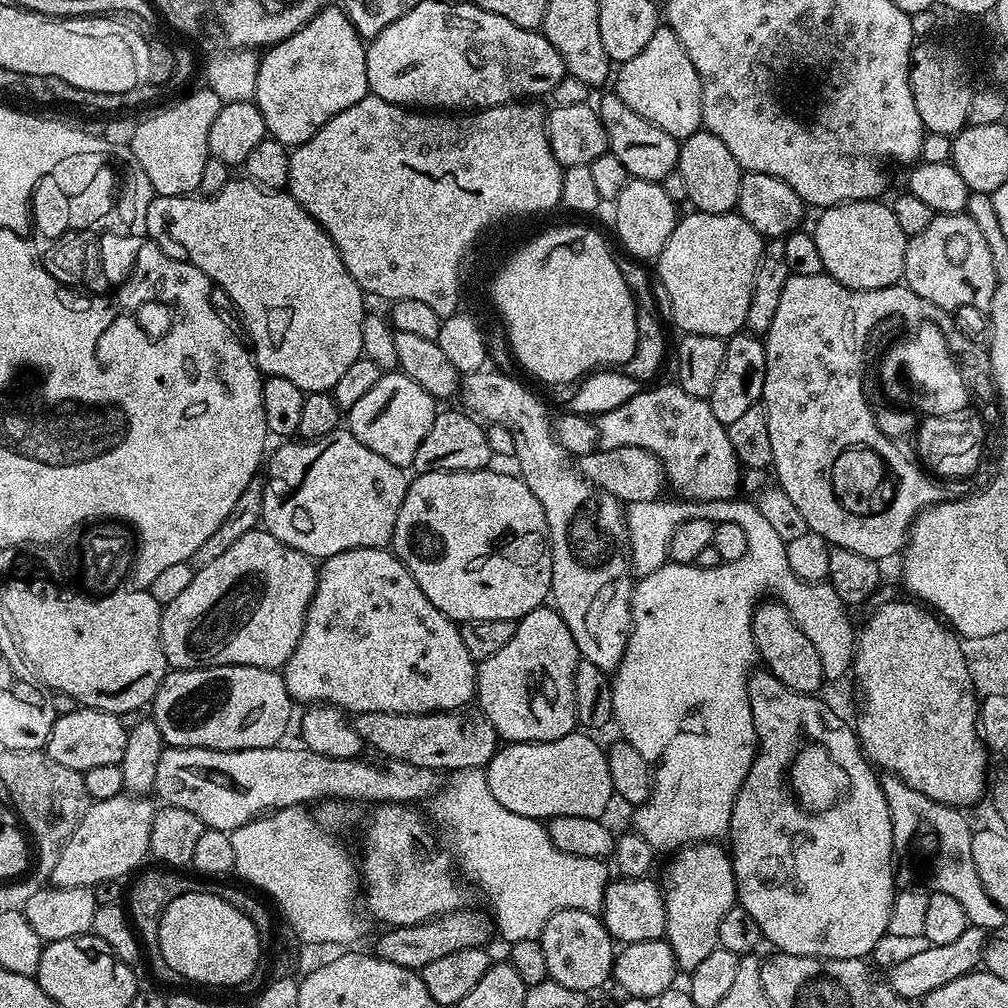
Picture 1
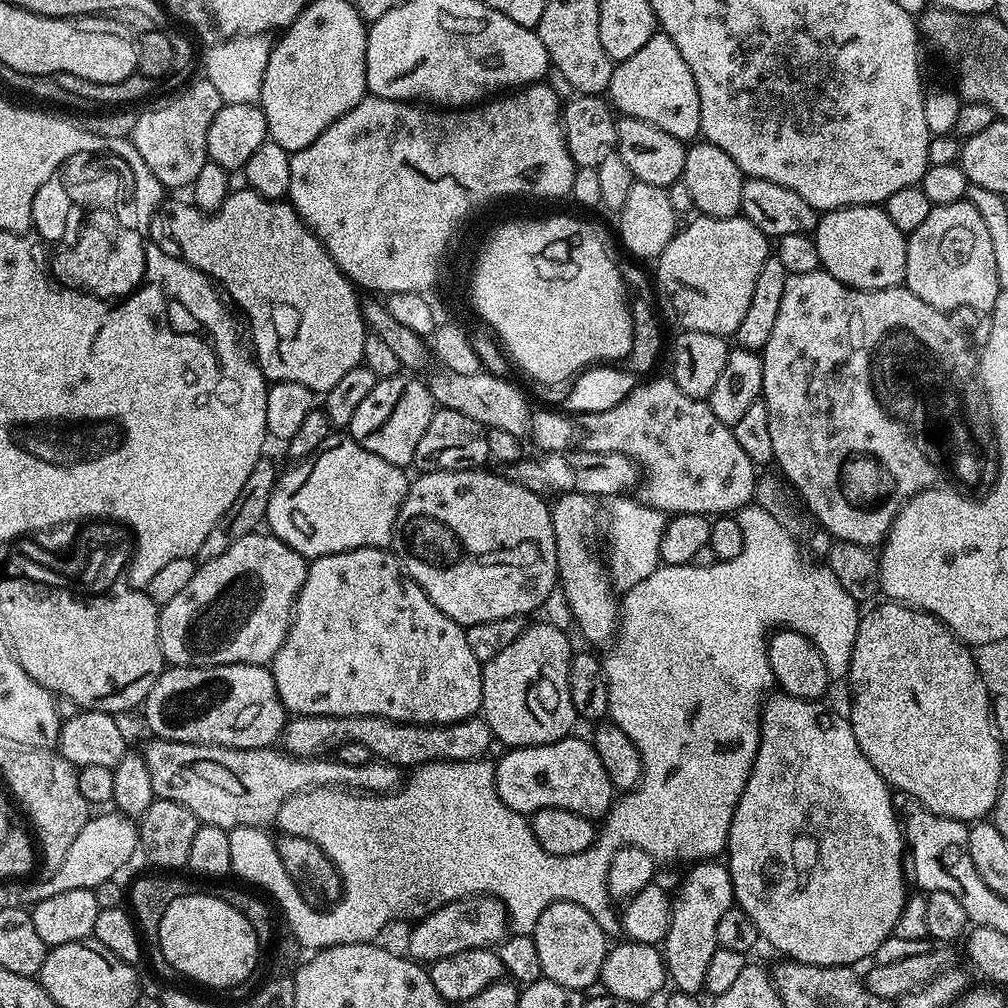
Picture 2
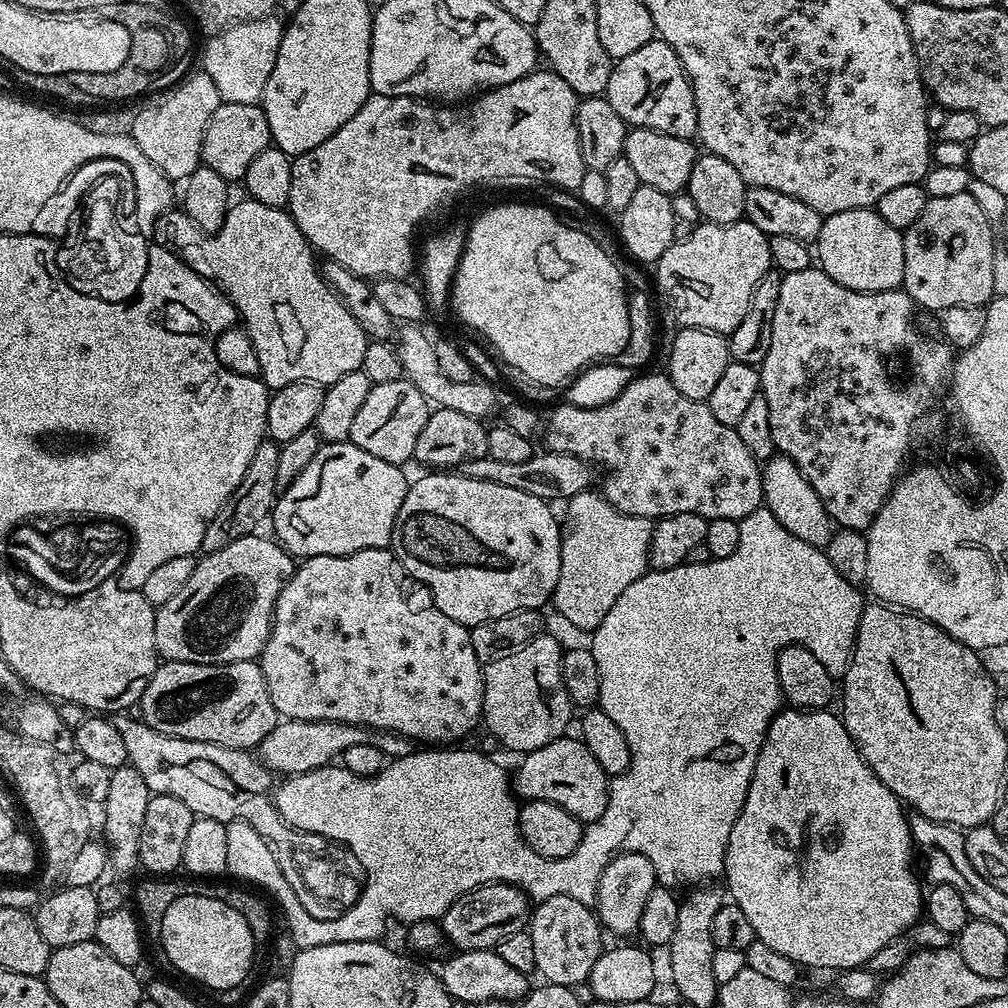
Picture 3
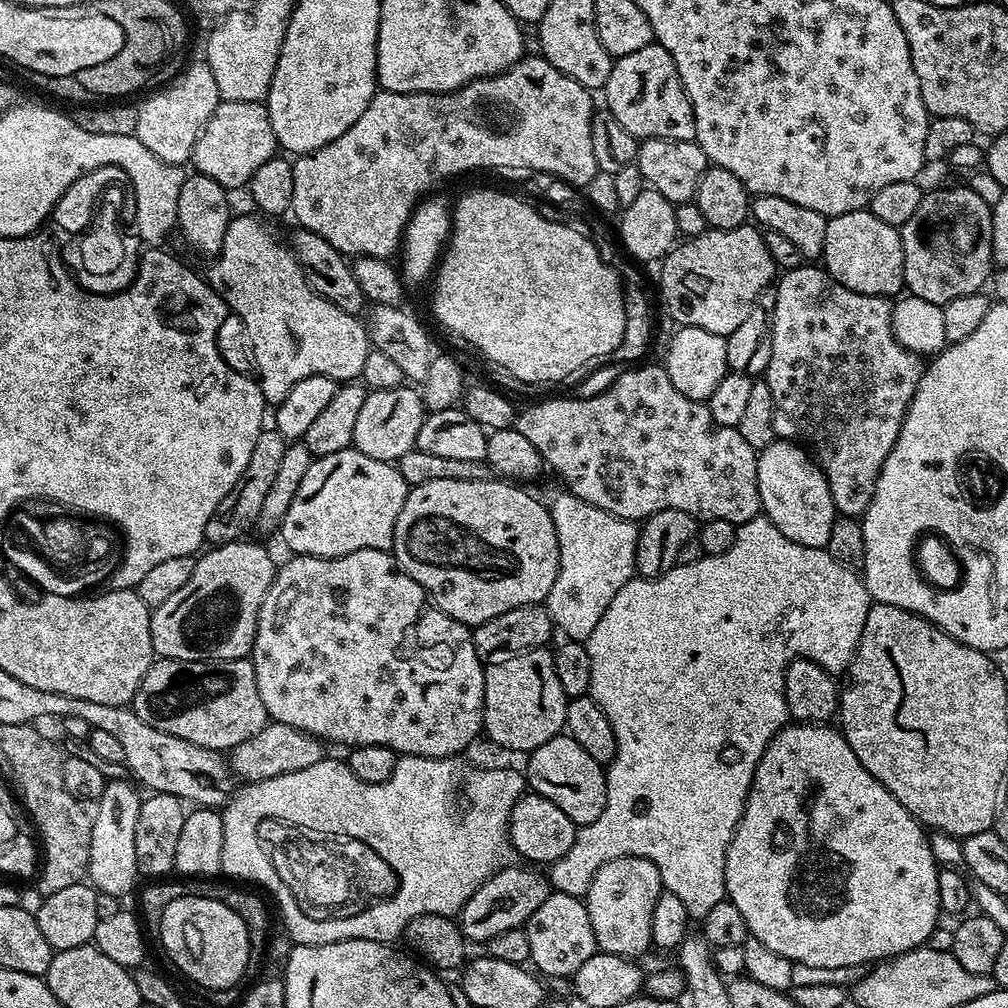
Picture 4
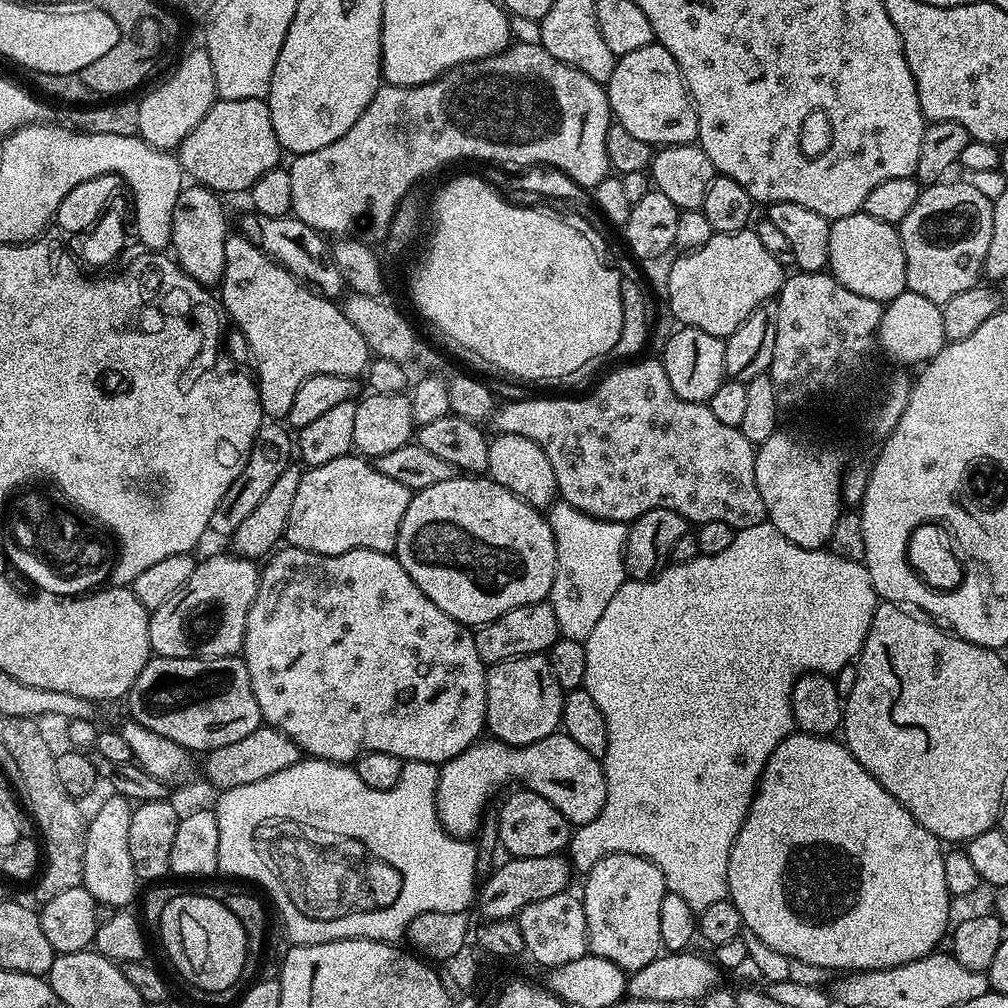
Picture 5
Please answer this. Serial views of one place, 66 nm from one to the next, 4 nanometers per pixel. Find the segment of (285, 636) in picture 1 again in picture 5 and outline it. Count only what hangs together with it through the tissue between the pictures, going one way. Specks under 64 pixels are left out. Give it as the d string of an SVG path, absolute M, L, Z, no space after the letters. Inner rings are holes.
M183 552L162 558L162 562L138 574L130 587L138 602L151 610L148 629L150 646L155 655L166 658L222 658L237 655L243 649L250 606L254 606L260 585L260 568L257 561L247 560L245 556L227 555L208 556L196 568L195 555Z

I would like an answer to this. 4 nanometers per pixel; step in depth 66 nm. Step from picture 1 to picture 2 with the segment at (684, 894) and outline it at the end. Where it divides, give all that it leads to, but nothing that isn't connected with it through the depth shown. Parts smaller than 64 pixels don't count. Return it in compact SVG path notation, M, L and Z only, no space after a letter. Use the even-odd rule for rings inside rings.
M716 860L699 861L687 871L689 873L679 888L678 894L673 895L670 930L667 931L667 938L662 945L665 968L671 983L675 984L673 987L677 991L692 995L697 995L704 987L707 967L710 966L710 960L717 948L718 921L735 903L732 879L727 867L723 863L718 863L720 862Z

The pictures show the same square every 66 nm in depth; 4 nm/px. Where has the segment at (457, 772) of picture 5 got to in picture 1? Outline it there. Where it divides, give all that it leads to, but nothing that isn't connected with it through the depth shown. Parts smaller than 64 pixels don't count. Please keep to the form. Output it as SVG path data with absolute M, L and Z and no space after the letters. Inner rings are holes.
M577 730L541 744L508 742L497 747L486 769L490 794L506 810L541 822L554 816L603 817L608 803L614 800L608 753L588 736Z

